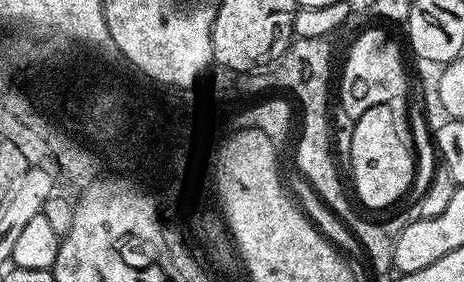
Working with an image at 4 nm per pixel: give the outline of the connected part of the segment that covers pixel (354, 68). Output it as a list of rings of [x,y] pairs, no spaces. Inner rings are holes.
[[[370,28],[367,32],[360,33],[346,56],[342,81],[338,84],[338,96],[342,99],[350,118],[362,116],[368,110],[372,110],[372,106],[380,106],[392,98],[406,100],[407,95],[408,85],[406,86],[406,68],[402,65],[402,52],[390,41],[389,34],[382,28]],[[380,58],[388,63],[388,87],[380,86]]]

